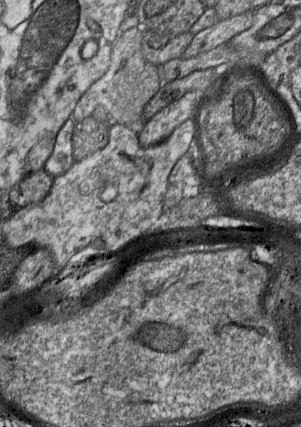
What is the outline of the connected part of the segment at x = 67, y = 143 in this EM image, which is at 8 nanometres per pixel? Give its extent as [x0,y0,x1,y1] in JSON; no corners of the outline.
[44,118,75,177]

